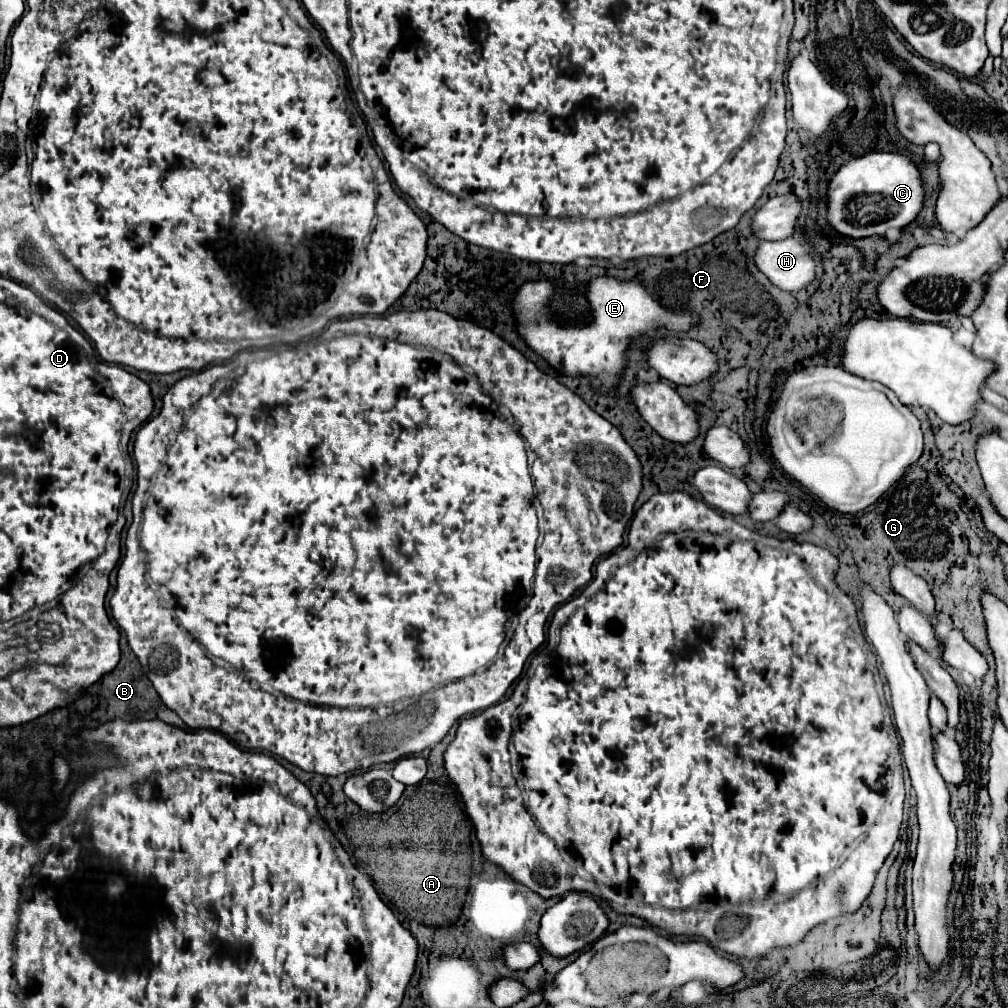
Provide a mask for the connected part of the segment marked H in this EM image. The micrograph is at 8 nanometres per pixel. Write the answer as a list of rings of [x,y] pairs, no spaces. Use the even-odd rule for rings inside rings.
[[[797,239],[761,241],[755,263],[769,277],[769,281],[783,291],[797,293],[815,281],[813,251]]]

